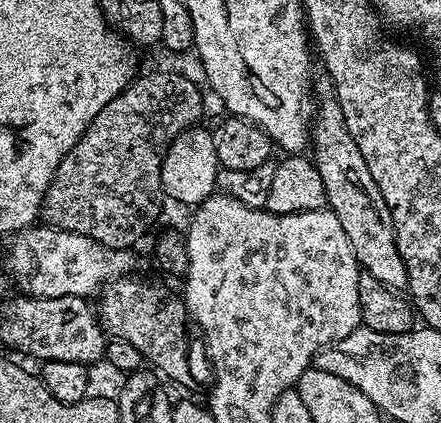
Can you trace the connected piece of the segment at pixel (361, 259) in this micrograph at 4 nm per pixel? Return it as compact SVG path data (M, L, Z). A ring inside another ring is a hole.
M321 70L314 75L311 92L315 100L317 96L317 109L311 112L311 159L319 170L319 178L323 178L323 186L327 190L327 207L335 214L335 218L339 218L343 234L347 234L347 242L351 242L351 250L358 265L364 271L375 274L383 286L394 290L408 289L407 270L403 266L403 258L399 258L399 246L395 246L395 230L387 202L383 202L383 194L379 194L379 186L375 186L375 178L371 178L371 170L367 170L367 162L363 162L363 154L359 154L359 146L355 146L351 130L347 130L347 122L343 118L343 110L328 72Z

